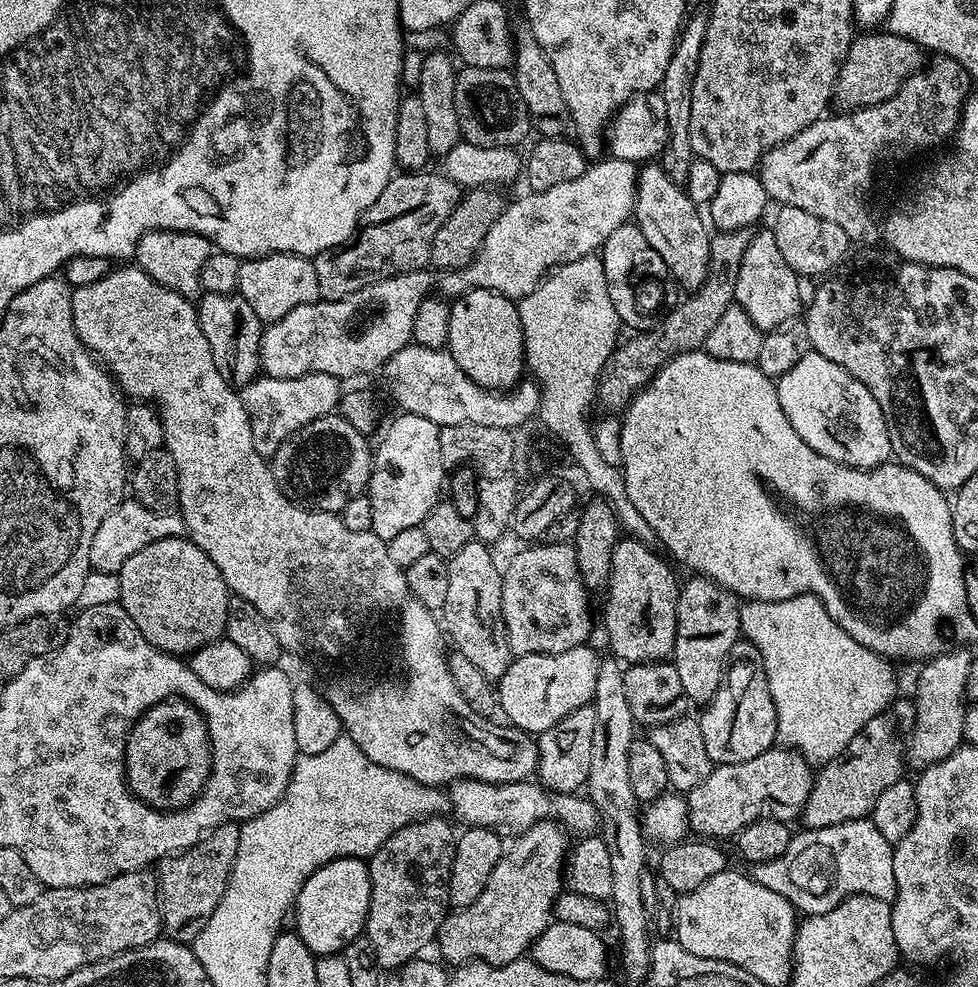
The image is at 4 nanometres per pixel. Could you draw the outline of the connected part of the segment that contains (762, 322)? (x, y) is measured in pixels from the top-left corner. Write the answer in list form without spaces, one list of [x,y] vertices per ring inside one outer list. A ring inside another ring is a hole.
[[[771,227],[762,229],[749,239],[746,254],[742,254],[742,270],[738,270],[735,303],[750,314],[750,322],[754,322],[754,326],[766,333],[774,326],[782,326],[782,322],[797,319],[802,312],[800,284],[801,277],[782,258],[782,250],[778,250],[776,234]]]

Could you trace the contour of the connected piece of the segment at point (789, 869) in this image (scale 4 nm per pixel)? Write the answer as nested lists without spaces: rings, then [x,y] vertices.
[[[871,818],[829,828],[804,828],[793,835],[790,846],[778,858],[751,865],[750,875],[774,894],[782,894],[804,916],[826,914],[851,896],[873,896],[891,902],[896,899],[893,847],[878,834]]]

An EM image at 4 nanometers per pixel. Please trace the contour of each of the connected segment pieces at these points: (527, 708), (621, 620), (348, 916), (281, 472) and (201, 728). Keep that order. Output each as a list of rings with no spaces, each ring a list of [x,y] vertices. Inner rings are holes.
[[[579,644],[570,650],[562,650],[562,654],[526,654],[517,656],[512,661],[512,665],[502,674],[498,682],[498,708],[502,713],[503,719],[511,727],[520,728],[529,734],[539,734],[550,730],[566,714],[578,710],[584,704],[591,704],[594,686],[598,683],[598,666],[601,657],[596,656],[592,646]]]
[[[622,538],[612,555],[608,601],[604,604],[604,632],[612,647],[611,655],[625,665],[664,662],[674,650],[681,581],[672,573],[673,565],[658,553],[655,547],[643,545],[636,539]]]
[[[347,856],[322,866],[302,886],[294,905],[294,931],[317,956],[343,953],[350,942],[365,935],[370,910],[370,874],[359,856]]]
[[[329,414],[310,422],[288,439],[270,457],[274,482],[301,508],[313,512],[340,513],[350,498],[365,495],[372,473],[373,445],[369,437],[360,433],[339,414]]]
[[[179,698],[163,700],[150,706],[150,710],[136,719],[124,747],[124,778],[128,781],[129,790],[143,804],[161,810],[186,808],[200,795],[211,773],[212,744],[208,741],[208,727],[204,716],[193,704]]]

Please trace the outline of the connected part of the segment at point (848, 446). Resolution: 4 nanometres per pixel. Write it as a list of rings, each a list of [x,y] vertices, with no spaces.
[[[810,351],[802,362],[795,364],[794,370],[786,370],[786,374],[778,377],[775,386],[778,402],[782,402],[782,410],[786,418],[790,418],[790,426],[794,426],[798,438],[802,438],[806,446],[851,468],[870,469],[889,463],[892,443],[882,406],[874,402],[874,394],[870,394],[870,390],[866,390],[866,386],[862,386],[862,382],[855,380],[845,368],[830,362],[830,358],[822,358],[822,354]]]

